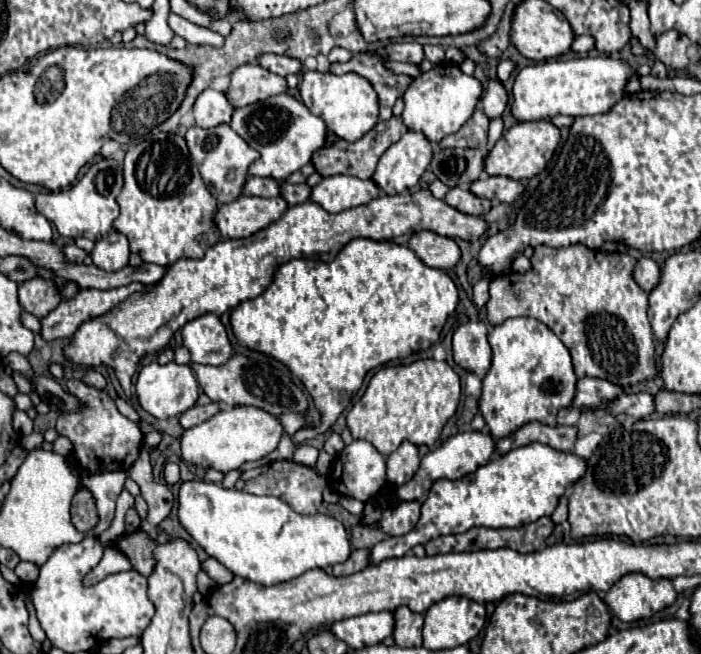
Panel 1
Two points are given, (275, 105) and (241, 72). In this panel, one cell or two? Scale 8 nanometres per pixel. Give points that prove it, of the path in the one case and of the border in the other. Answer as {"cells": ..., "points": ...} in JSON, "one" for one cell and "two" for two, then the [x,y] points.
{"cells":"two","points":[[235,109],[265,100],[276,94],[289,92]]}

